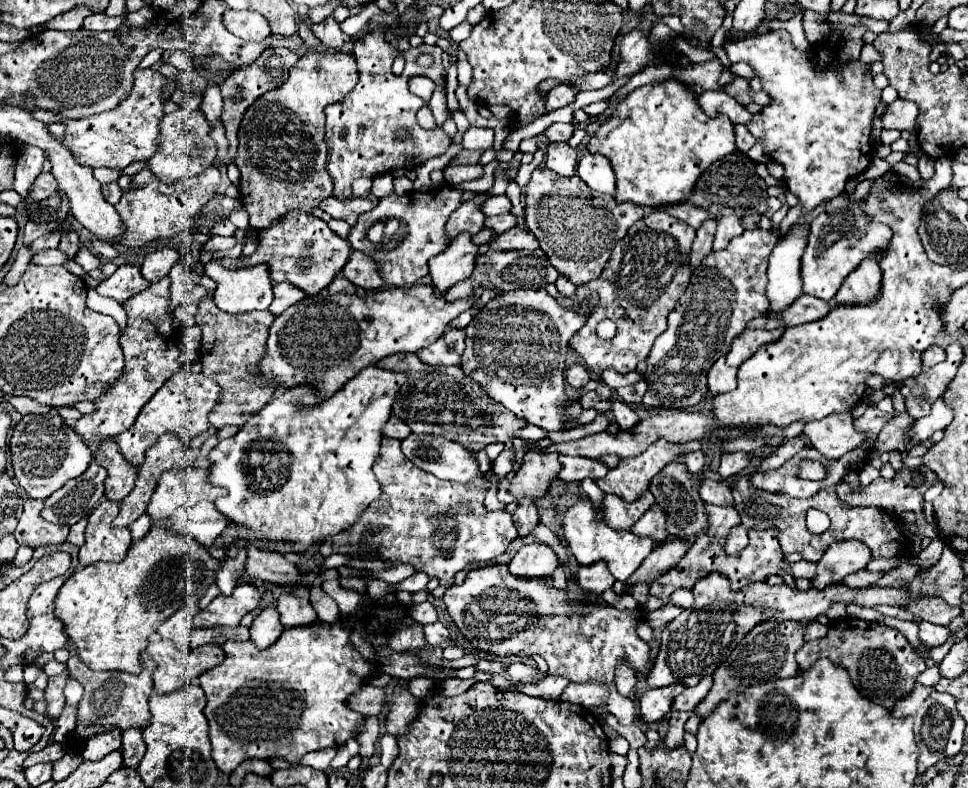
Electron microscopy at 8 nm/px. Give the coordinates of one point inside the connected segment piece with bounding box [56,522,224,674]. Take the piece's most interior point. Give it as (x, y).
(109, 609)

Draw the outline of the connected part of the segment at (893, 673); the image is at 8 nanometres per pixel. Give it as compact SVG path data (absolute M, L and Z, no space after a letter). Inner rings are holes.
M842 618L830 624L824 638L806 642L796 652L796 662L804 670L812 666L818 658L830 658L834 664L844 666L850 672L854 686L872 702L892 708L898 696L906 696L912 690L918 674L926 670L924 658L908 644L908 640L890 626L866 622L860 618Z

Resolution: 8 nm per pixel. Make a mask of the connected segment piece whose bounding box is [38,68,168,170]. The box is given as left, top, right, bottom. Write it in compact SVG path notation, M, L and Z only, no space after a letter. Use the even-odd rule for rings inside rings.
M136 68L134 70L134 86L128 98L124 98L114 110L94 114L88 118L78 118L78 120L68 120L60 116L60 112L52 110L42 110L38 108L38 120L44 120L46 124L50 122L64 122L66 124L66 136L64 144L72 148L72 154L80 164L88 164L90 168L110 168L110 170L124 170L132 162L146 162L150 160L160 144L158 144L158 120L164 116L164 86L168 80L150 68Z

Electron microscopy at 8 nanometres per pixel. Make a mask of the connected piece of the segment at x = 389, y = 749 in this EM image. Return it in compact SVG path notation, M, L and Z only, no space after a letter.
M384 734L380 738L380 764L382 766L390 766L398 756L398 744L396 744L396 738L390 736L390 734Z

